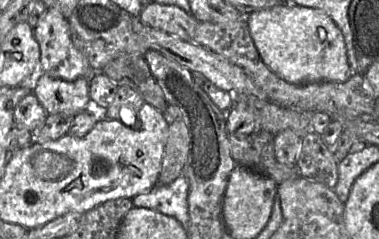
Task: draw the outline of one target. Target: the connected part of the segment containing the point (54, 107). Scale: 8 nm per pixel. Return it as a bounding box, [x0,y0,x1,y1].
[32,73,90,117]

